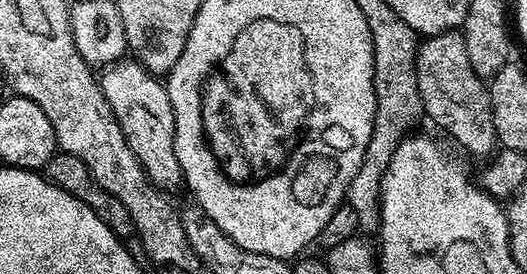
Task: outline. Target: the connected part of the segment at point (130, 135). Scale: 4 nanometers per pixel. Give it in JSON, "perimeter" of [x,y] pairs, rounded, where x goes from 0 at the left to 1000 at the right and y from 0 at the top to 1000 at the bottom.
{"perimeter":[[[256,223],[211,234],[197,266],[186,288],[190,321],[247,544],[258,562],[258,584],[306,701],[319,704],[324,682],[340,686],[345,642],[330,558],[330,398],[323,383],[317,314]]]}

